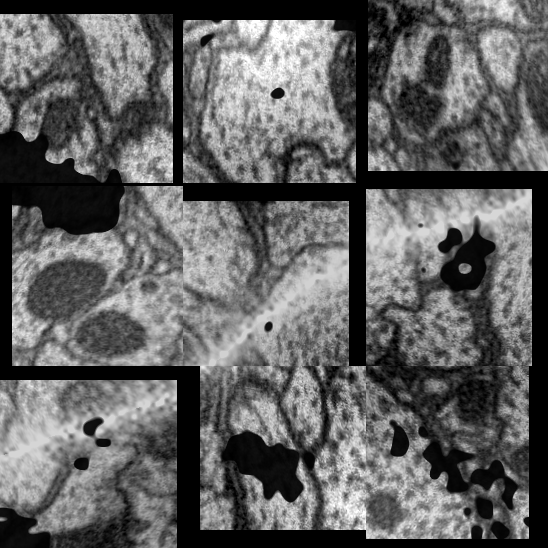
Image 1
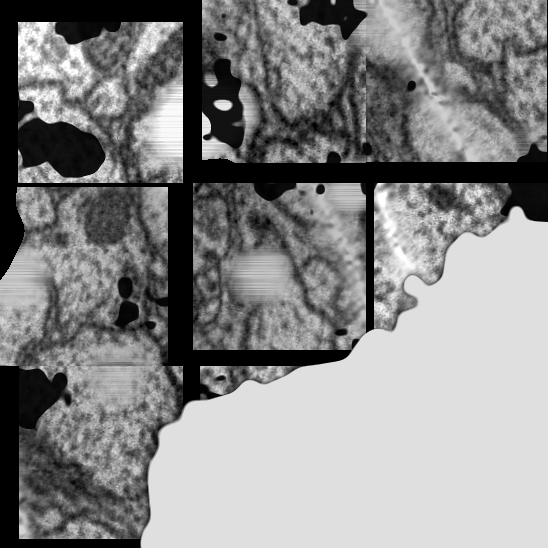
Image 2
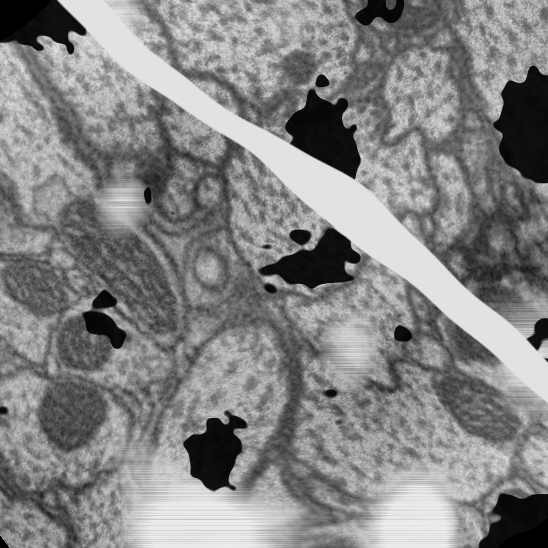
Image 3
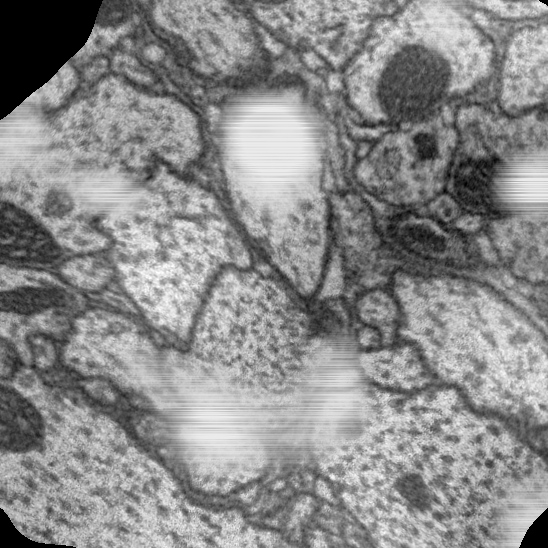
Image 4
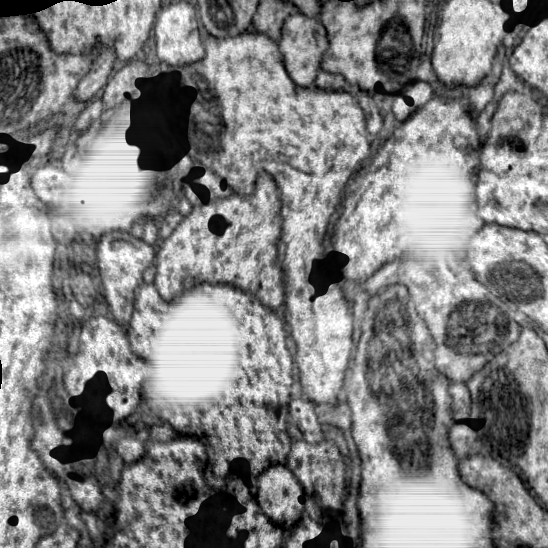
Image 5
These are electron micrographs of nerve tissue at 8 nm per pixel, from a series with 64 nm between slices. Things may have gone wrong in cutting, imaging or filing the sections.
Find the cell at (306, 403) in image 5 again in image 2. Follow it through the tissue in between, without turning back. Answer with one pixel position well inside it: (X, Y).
(348, 301)

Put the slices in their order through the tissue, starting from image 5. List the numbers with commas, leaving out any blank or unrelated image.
5, 3, 1, 4, 2

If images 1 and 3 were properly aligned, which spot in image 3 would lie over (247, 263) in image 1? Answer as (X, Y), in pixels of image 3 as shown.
(267, 327)

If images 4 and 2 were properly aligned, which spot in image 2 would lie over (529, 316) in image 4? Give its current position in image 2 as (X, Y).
(262, 49)

